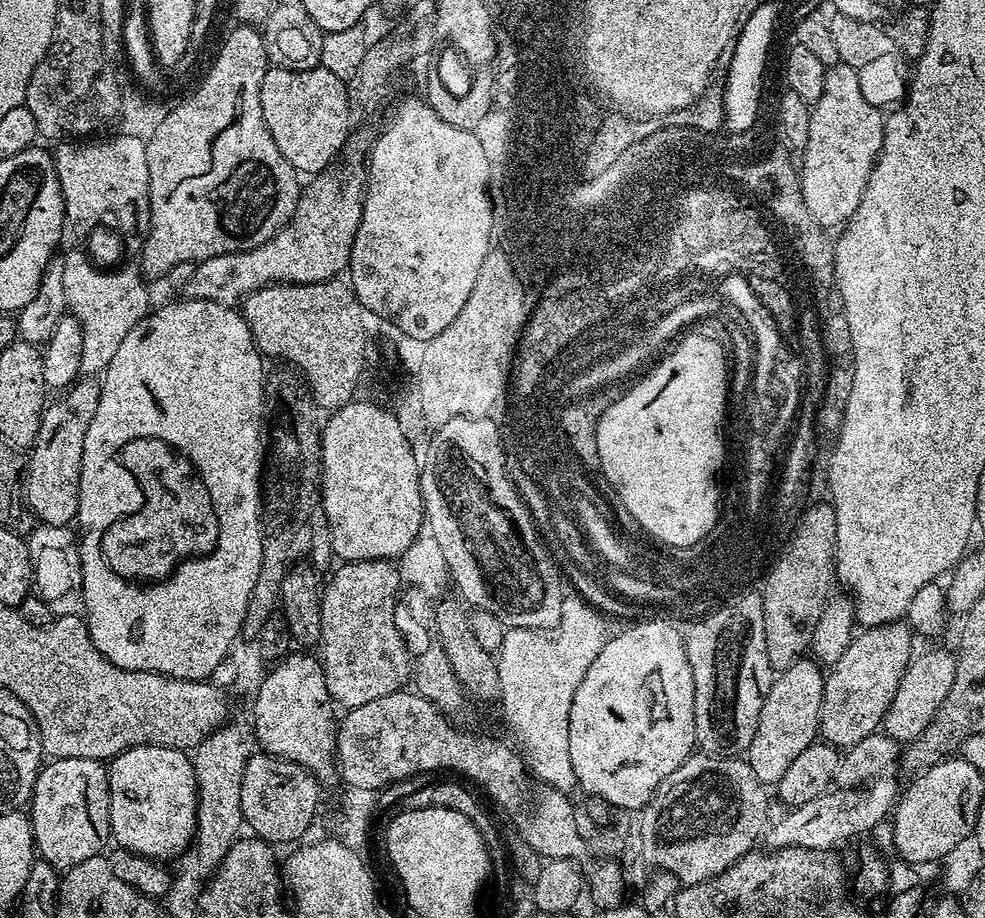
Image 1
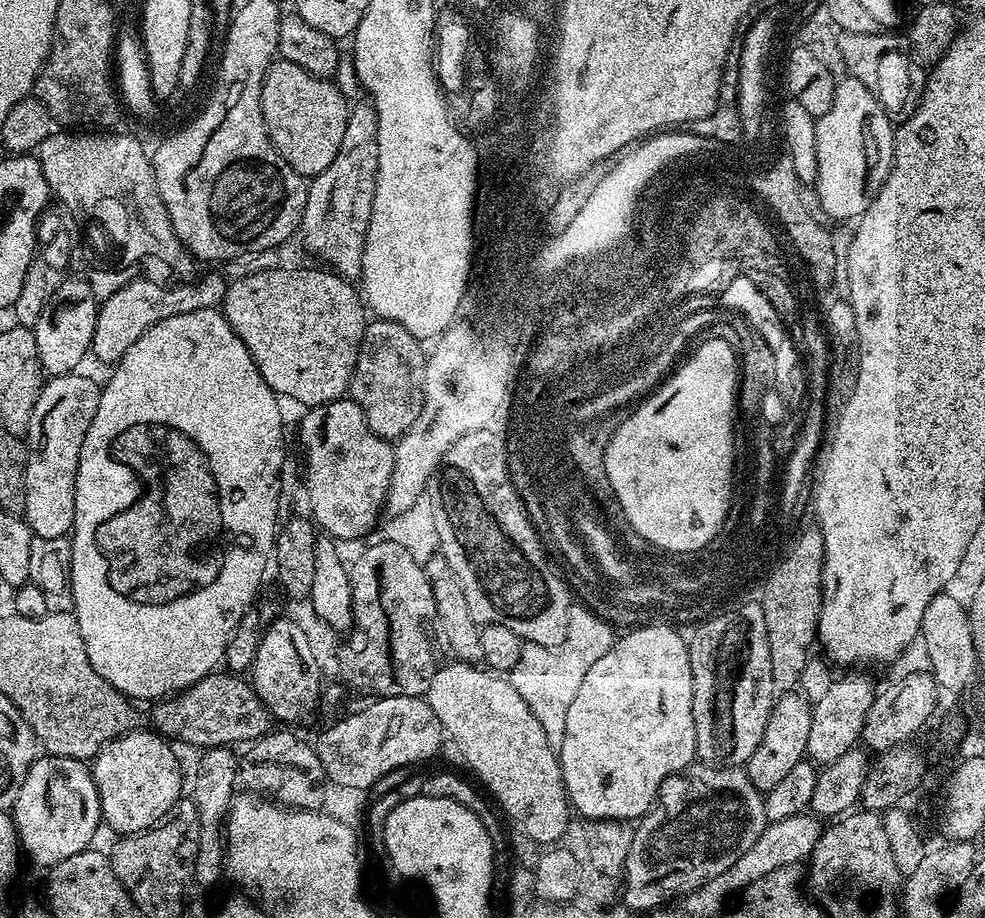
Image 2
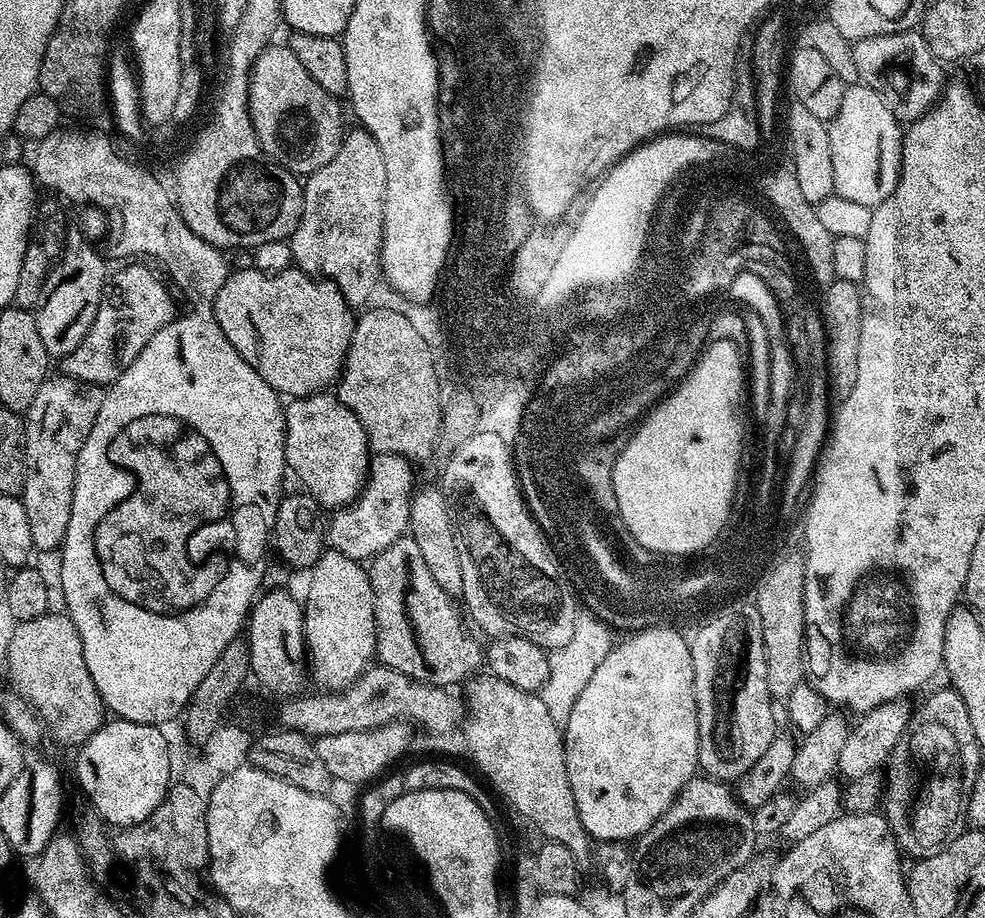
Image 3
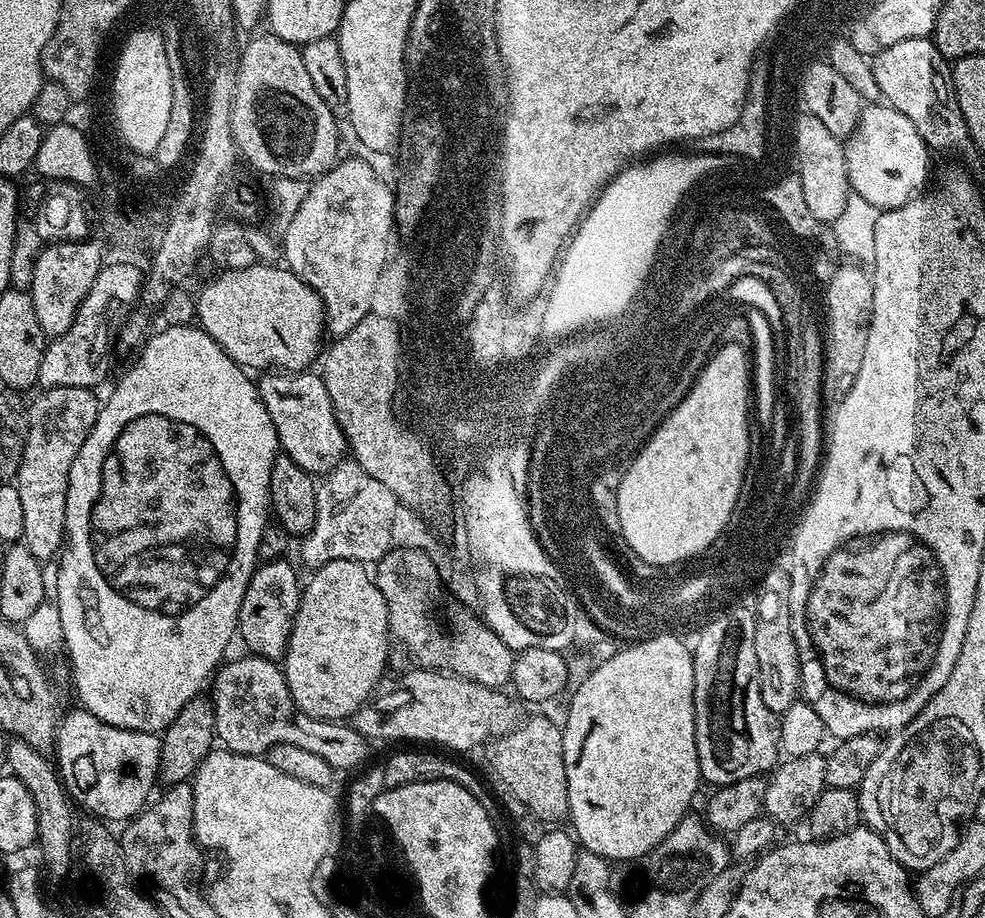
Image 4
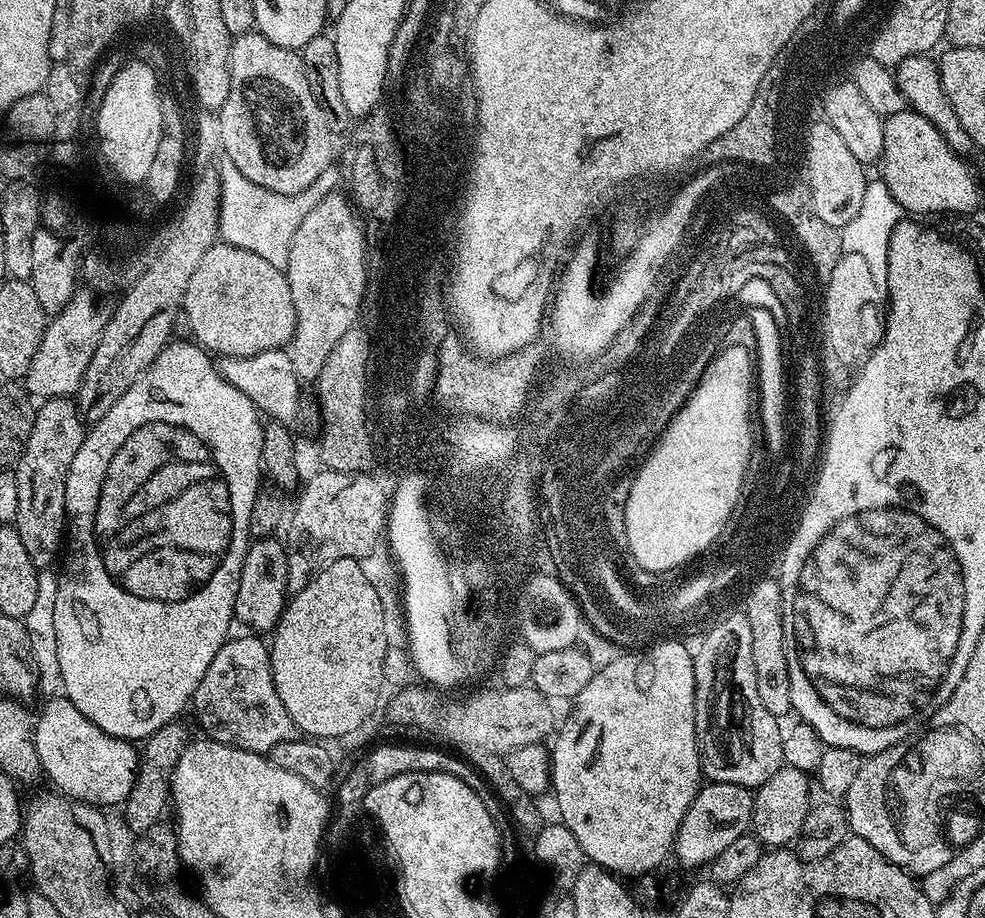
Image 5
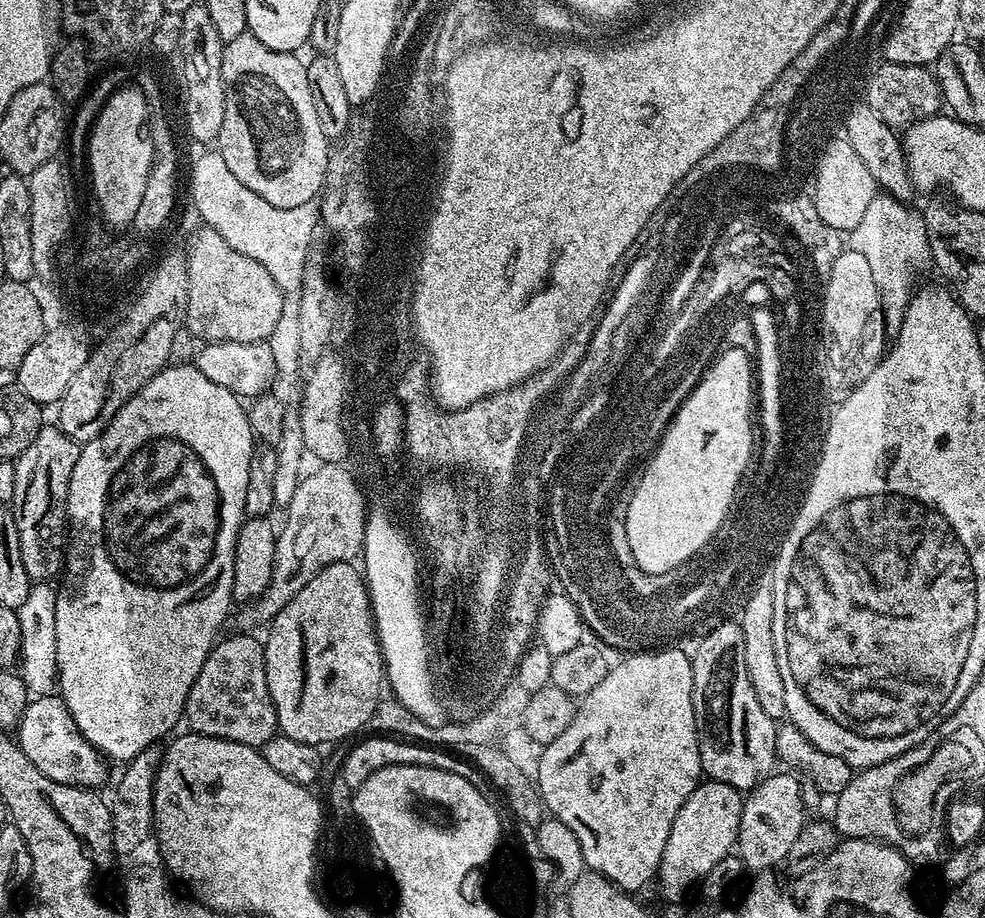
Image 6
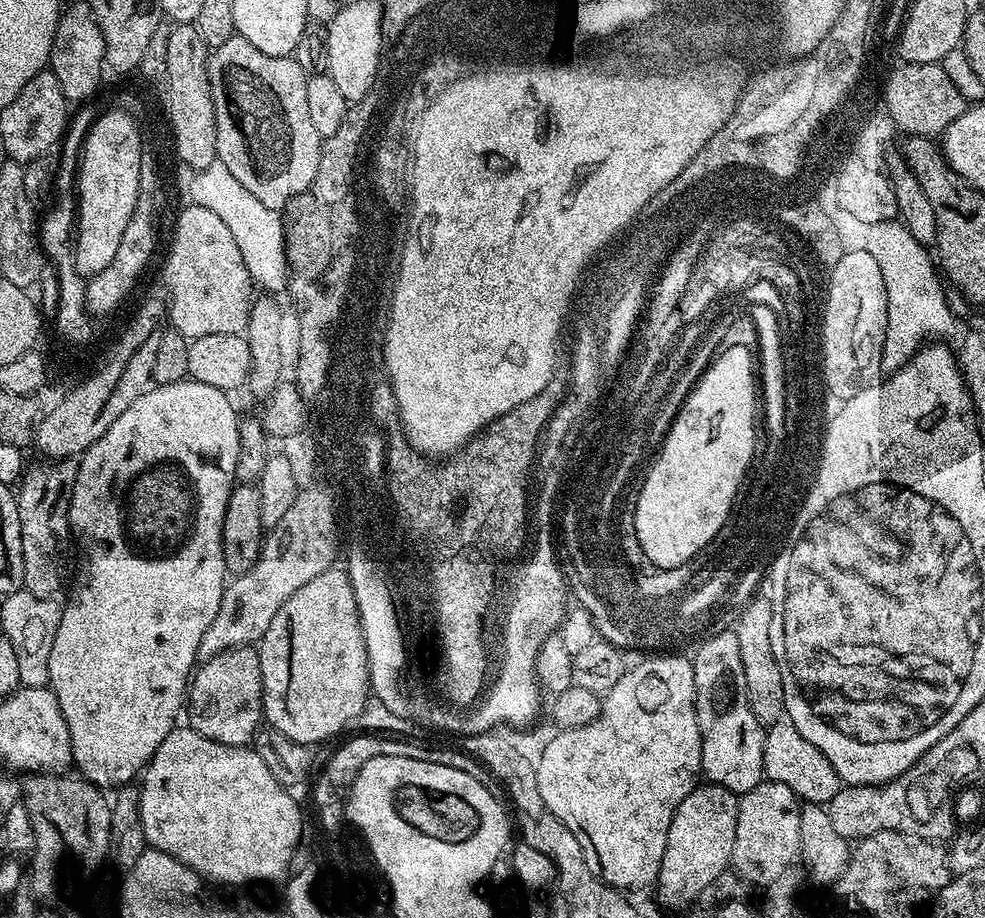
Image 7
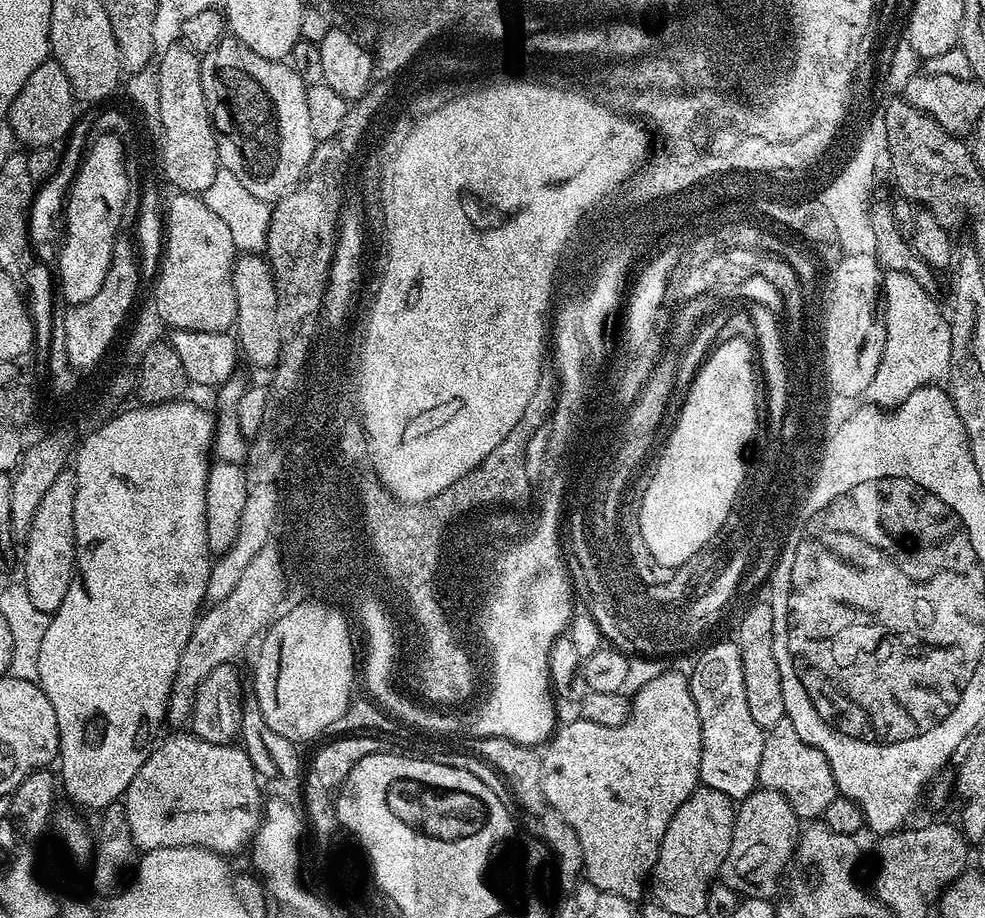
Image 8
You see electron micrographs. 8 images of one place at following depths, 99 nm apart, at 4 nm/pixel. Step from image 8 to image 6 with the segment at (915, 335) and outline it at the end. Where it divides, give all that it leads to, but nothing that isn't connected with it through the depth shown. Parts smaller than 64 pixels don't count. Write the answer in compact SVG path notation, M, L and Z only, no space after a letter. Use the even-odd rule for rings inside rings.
M878 194L870 202L862 222L858 222L858 226L852 229L850 239L851 251L863 254L870 265L870 271L874 273L884 315L884 330L889 337L895 338L902 330L914 289L917 287L916 271L924 272L932 264L932 251L926 238L924 217L905 201L897 200L891 194Z

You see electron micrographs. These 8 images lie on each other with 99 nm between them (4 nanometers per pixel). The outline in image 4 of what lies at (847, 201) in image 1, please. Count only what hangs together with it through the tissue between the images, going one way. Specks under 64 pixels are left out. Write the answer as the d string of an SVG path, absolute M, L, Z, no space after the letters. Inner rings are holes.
M887 102L869 103L861 111L856 128L844 144L844 153L846 174L850 178L853 193L866 198L866 202L870 202L875 208L887 210L906 206L906 202L910 202L929 187L928 171L932 168L932 160L928 157L930 155L928 143L924 141L922 134L918 134L918 130L914 130L914 122L910 122L906 114L894 110Z

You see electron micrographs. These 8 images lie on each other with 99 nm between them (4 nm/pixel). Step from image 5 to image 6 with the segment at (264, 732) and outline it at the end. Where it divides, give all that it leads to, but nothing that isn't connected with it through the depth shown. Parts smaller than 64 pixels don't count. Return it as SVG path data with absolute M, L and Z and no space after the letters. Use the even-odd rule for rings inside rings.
M240 635L244 636L217 639L198 678L194 678L194 686L190 686L184 716L195 735L222 738L260 750L277 735L276 711L266 686L264 645L252 637L255 635Z

